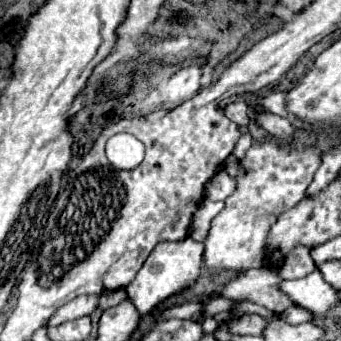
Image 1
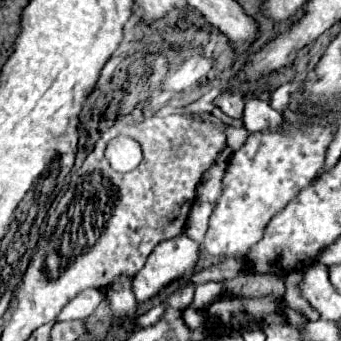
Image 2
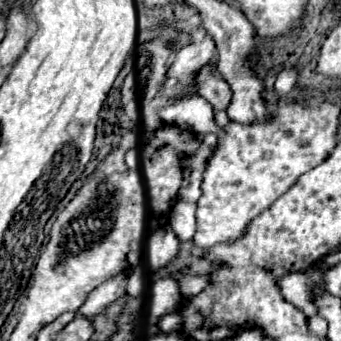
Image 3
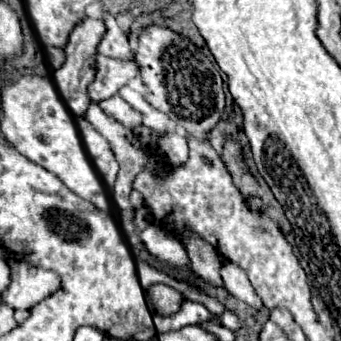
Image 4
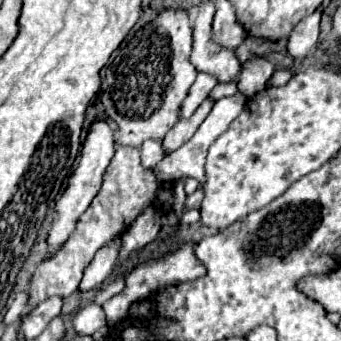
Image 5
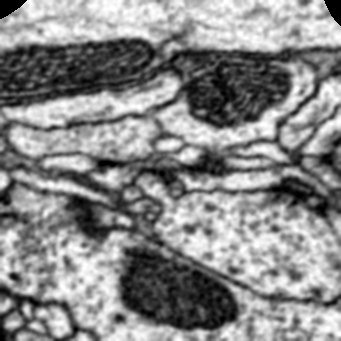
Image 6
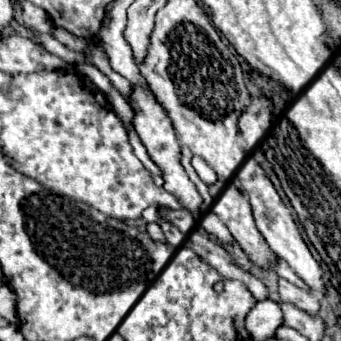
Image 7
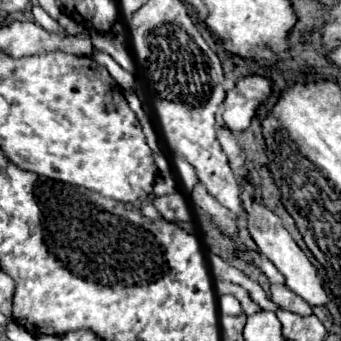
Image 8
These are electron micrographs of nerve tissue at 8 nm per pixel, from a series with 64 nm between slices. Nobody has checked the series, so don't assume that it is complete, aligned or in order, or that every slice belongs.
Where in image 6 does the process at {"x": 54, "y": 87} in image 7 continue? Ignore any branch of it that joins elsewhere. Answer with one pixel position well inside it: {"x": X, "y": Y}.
{"x": 272, "y": 242}

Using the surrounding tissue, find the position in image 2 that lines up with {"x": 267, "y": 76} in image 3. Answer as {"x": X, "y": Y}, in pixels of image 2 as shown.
{"x": 275, "y": 75}

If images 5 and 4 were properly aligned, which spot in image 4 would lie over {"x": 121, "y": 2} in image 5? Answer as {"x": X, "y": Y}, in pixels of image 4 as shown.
{"x": 211, "y": 5}

